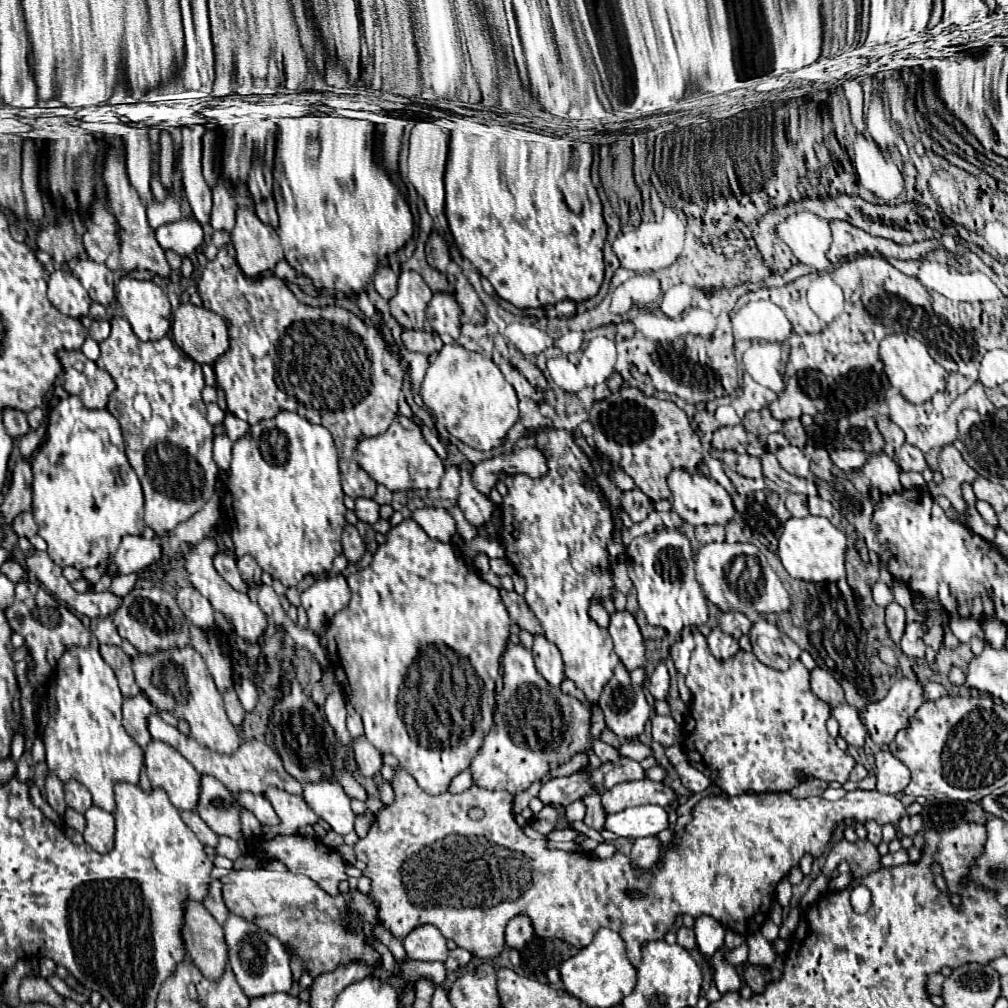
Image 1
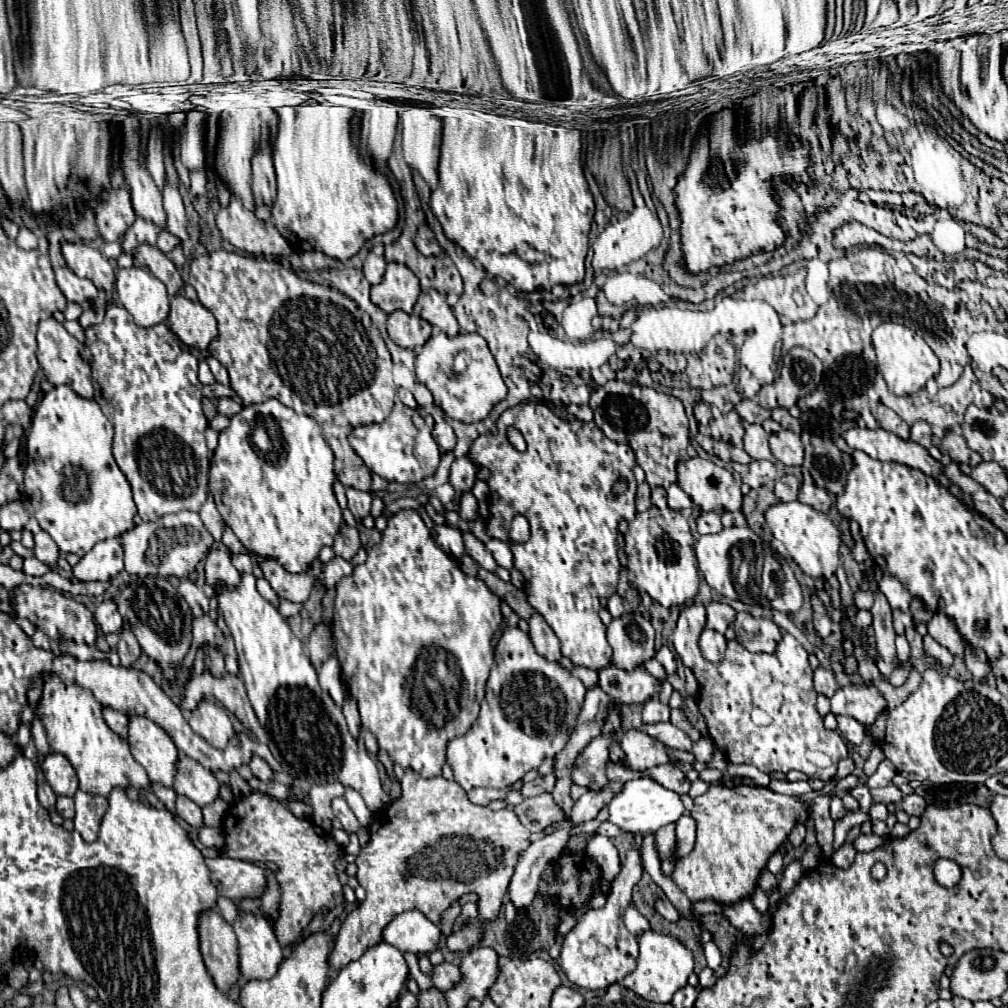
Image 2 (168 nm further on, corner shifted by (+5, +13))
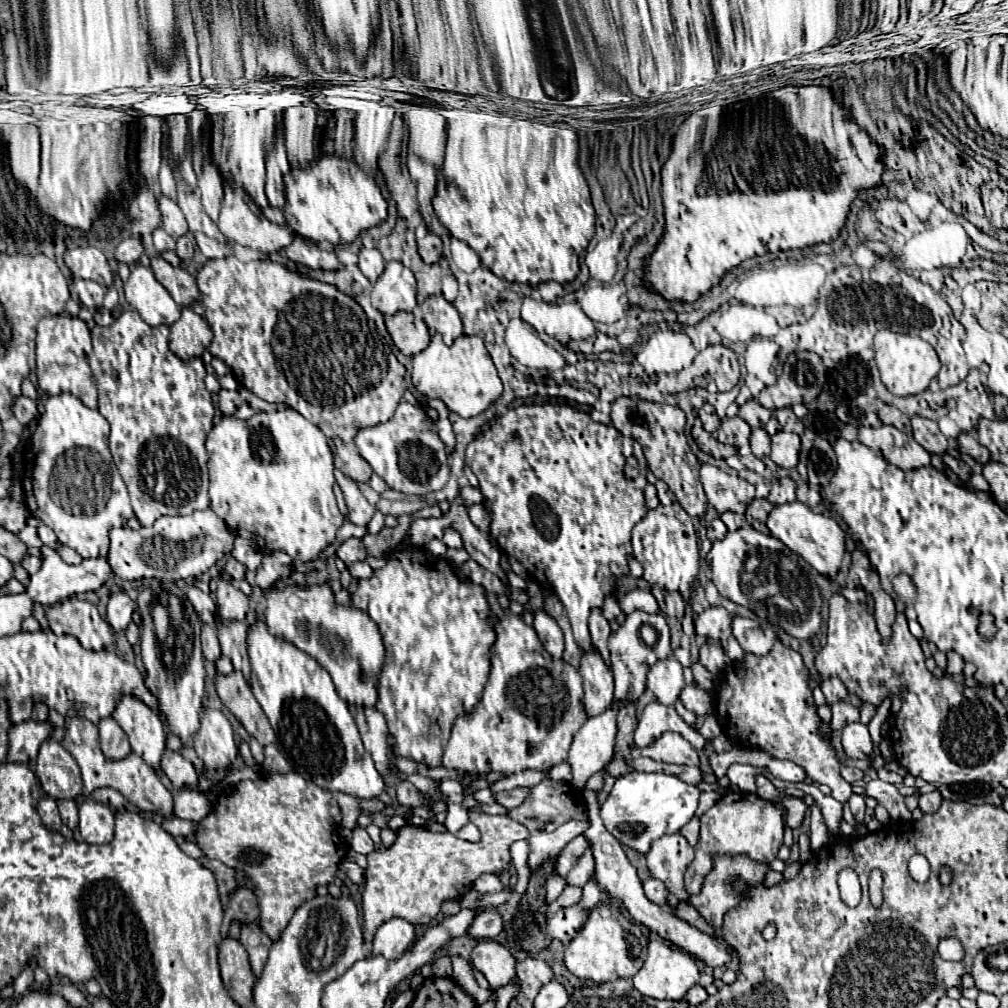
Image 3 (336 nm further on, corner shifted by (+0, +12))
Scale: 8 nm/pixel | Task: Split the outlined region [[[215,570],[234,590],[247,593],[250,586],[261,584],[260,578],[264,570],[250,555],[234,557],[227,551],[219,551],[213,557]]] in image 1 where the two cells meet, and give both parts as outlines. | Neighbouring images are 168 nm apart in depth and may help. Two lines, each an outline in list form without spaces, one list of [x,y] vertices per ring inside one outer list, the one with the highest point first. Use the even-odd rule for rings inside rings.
[[[219,551],[213,557],[213,566],[215,570],[226,580],[234,590],[241,593],[247,593],[250,585],[243,581],[241,573],[239,573],[238,566],[236,564],[236,557],[227,551]]]
[[[240,556],[239,558],[236,558],[236,564],[245,583],[250,586],[261,584],[260,578],[264,570],[259,567],[259,563],[257,563],[252,556]]]

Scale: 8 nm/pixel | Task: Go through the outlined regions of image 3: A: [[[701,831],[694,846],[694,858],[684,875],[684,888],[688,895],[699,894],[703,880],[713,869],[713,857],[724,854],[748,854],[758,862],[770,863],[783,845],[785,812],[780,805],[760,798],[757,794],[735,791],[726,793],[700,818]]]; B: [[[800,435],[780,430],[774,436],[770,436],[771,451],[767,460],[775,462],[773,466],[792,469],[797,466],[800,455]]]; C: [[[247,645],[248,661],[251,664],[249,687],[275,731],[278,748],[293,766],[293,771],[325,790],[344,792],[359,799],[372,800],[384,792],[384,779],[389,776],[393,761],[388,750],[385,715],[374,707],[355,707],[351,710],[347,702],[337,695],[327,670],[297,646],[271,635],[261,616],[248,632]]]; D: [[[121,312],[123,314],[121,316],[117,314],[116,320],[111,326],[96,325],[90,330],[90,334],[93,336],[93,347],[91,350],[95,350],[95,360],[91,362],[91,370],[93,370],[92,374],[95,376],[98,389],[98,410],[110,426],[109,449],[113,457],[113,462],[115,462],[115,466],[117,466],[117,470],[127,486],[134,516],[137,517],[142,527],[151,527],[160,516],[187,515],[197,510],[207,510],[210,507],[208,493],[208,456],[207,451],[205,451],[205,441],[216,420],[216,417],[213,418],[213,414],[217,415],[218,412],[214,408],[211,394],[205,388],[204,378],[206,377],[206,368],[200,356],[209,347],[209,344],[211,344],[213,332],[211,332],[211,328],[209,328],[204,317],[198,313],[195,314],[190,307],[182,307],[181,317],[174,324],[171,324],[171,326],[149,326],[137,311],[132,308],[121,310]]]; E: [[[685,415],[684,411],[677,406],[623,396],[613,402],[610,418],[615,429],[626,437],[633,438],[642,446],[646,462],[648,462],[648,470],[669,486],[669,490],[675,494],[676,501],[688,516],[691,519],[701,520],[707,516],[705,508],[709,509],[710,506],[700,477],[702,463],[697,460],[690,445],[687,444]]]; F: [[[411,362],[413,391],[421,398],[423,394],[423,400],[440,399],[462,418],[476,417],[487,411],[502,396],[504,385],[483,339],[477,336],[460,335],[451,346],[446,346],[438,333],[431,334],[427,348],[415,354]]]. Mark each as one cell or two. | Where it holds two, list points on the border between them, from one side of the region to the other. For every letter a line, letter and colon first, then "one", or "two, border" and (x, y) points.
A: one
B: one
C: two, border (353, 710), (353, 719), (363, 747), (370, 755), (375, 769), (384, 778)
D: two, border (168, 326), (168, 347), (178, 357), (186, 360), (191, 357), (199, 357)
E: one
F: one

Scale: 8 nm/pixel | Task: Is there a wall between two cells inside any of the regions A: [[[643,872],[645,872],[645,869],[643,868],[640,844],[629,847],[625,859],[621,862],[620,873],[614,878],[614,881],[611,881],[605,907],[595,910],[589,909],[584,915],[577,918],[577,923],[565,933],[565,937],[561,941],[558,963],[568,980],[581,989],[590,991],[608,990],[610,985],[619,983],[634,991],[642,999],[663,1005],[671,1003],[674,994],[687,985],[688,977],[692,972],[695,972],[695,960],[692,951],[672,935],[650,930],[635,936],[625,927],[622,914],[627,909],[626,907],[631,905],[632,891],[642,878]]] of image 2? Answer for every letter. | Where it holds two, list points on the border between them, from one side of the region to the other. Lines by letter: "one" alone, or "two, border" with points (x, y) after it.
A: two, border (638, 936), (636, 940), (638, 943), (636, 966), (621, 983)

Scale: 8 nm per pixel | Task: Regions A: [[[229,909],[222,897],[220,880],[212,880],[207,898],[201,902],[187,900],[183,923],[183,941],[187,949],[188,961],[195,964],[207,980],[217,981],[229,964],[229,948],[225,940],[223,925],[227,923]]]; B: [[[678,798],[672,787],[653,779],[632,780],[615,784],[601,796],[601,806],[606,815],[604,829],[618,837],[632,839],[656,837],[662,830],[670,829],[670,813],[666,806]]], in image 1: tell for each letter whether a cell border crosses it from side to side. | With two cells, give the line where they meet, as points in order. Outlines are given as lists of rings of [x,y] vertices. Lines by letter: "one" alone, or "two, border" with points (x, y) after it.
A: two, border (203, 903), (202, 905), (222, 925)
B: two, border (665, 807), (657, 803), (643, 803), (606, 815)

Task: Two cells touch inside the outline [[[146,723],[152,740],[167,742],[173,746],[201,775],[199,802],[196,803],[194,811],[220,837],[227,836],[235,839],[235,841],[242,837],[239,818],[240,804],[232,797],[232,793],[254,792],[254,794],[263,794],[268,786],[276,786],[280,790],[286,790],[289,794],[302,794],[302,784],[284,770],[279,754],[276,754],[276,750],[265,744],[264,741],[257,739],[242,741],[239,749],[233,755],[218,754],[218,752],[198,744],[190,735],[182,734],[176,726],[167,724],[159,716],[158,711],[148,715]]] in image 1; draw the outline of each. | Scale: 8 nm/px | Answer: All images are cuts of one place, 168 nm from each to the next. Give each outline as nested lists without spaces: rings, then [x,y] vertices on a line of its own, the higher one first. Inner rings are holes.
[[[158,711],[148,715],[146,723],[152,740],[167,742],[167,744],[173,746],[193,765],[199,775],[215,777],[231,793],[254,792],[254,794],[263,794],[268,786],[276,786],[280,790],[286,790],[289,794],[302,794],[302,784],[284,770],[279,754],[276,754],[276,750],[272,746],[265,744],[264,741],[258,741],[257,739],[242,741],[239,749],[233,755],[218,754],[218,752],[198,744],[190,735],[182,734],[176,726],[167,724],[159,716]]]
[[[201,775],[199,802],[194,811],[213,832],[238,841],[242,837],[239,810],[240,804],[219,780]]]

